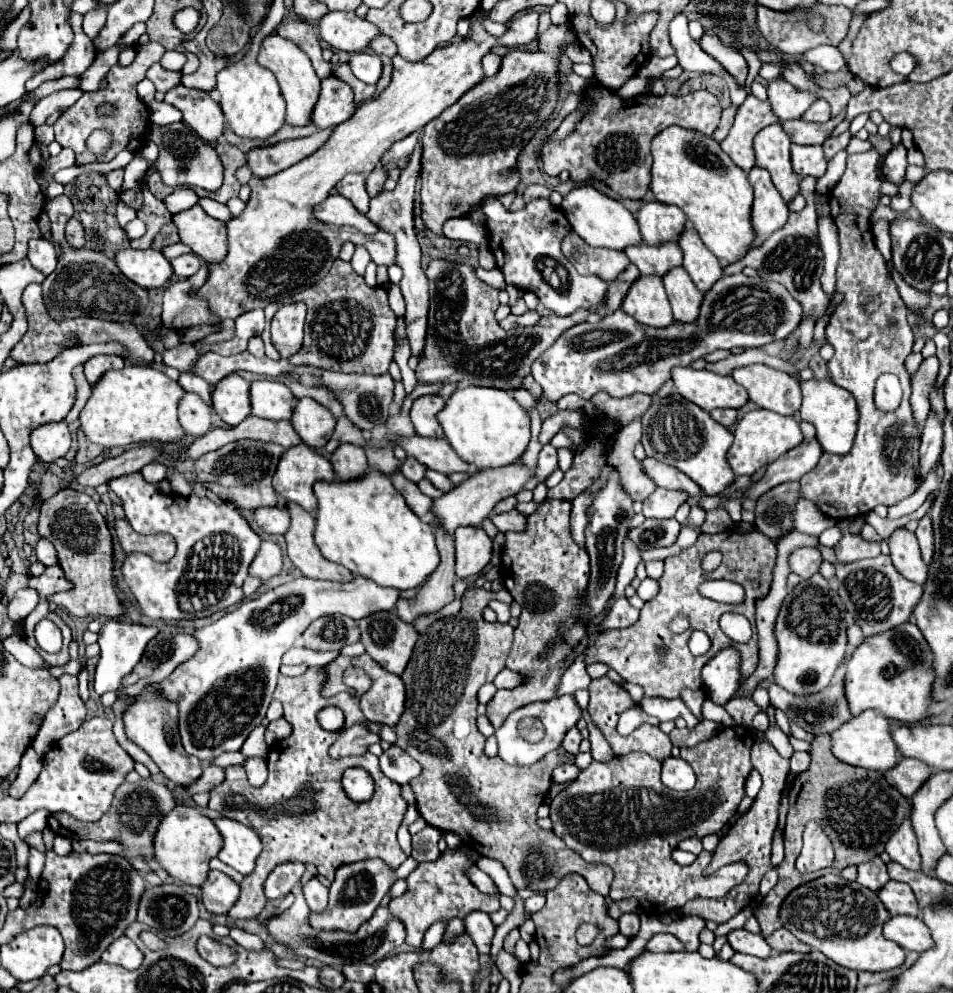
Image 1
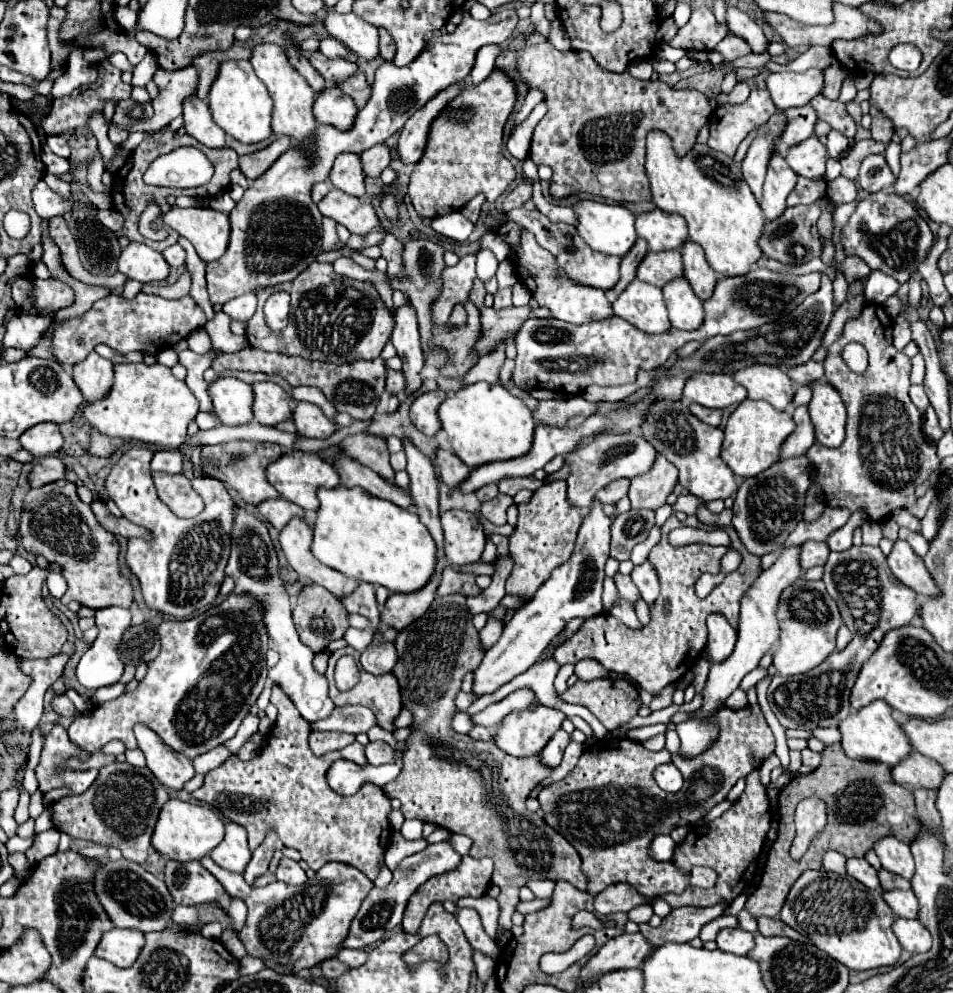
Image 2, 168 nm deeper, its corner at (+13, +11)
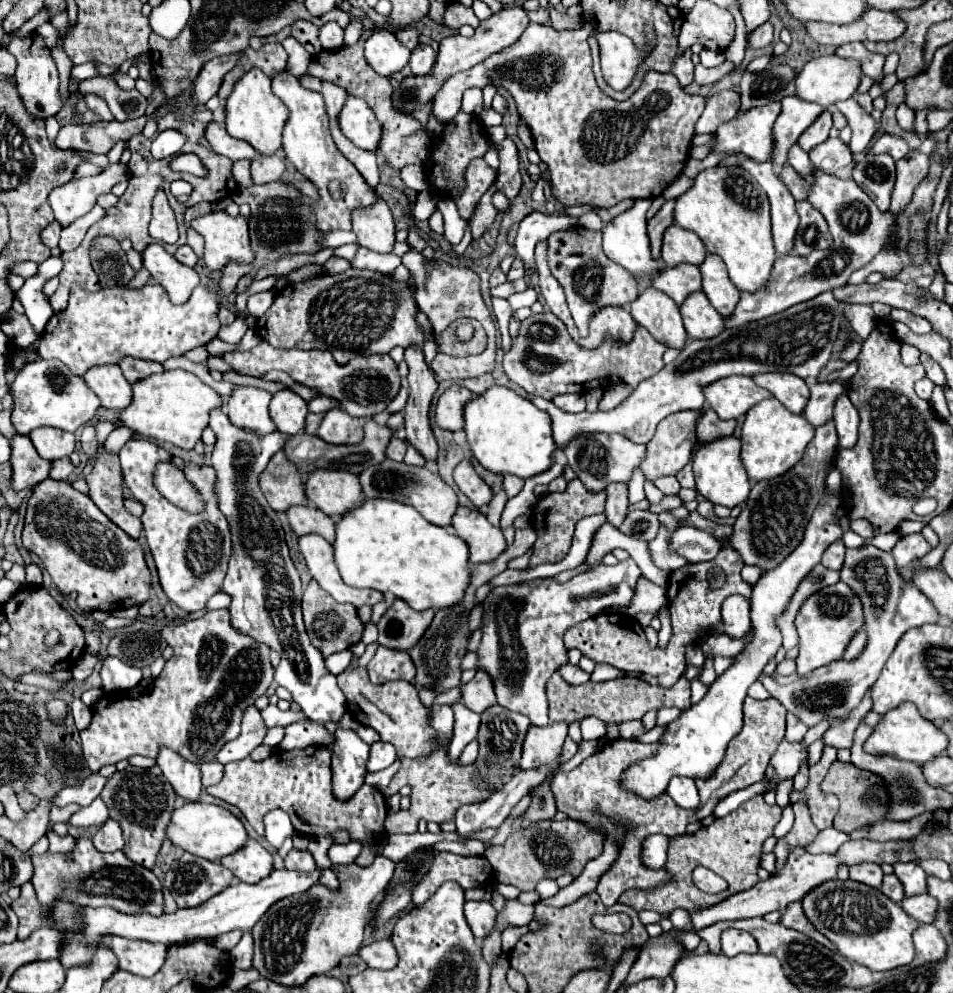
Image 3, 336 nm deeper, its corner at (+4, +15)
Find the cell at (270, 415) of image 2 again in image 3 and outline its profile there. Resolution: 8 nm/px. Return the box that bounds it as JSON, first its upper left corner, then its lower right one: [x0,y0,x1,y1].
[270,389,308,435]

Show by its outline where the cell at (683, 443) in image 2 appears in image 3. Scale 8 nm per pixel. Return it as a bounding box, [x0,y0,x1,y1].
[692,437,750,507]

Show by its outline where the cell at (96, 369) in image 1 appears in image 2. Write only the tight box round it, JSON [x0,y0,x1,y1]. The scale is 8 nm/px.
[73,351,113,401]

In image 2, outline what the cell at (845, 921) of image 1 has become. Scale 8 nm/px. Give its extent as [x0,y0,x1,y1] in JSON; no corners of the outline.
[781,869,901,971]

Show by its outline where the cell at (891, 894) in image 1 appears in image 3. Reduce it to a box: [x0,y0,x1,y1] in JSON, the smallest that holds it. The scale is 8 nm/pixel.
[900,893,936,923]

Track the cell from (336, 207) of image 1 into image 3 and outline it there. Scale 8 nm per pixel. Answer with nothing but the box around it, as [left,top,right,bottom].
[352,197,394,253]

